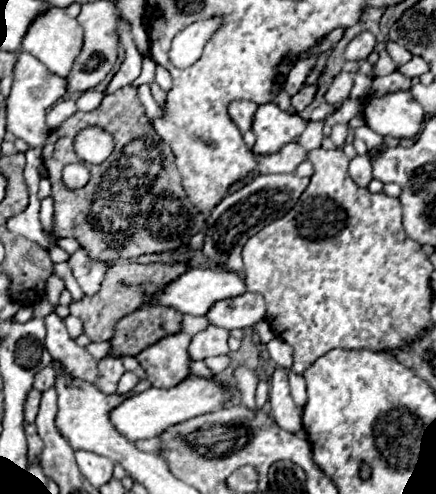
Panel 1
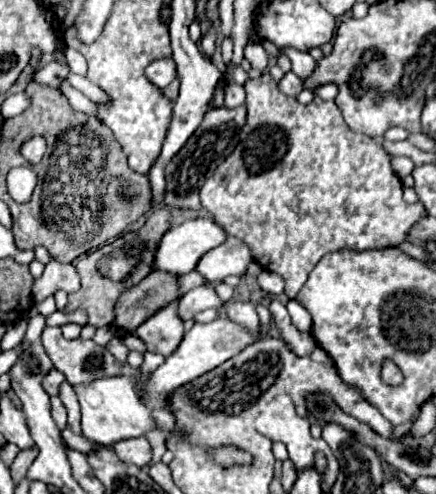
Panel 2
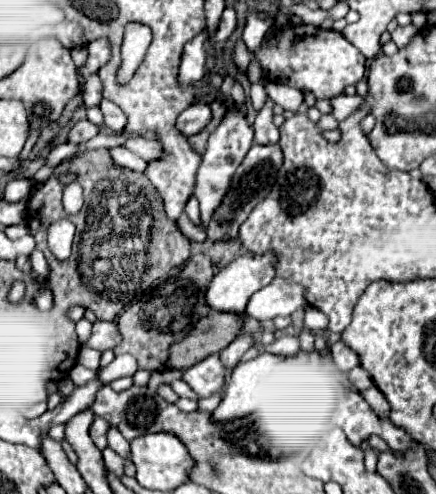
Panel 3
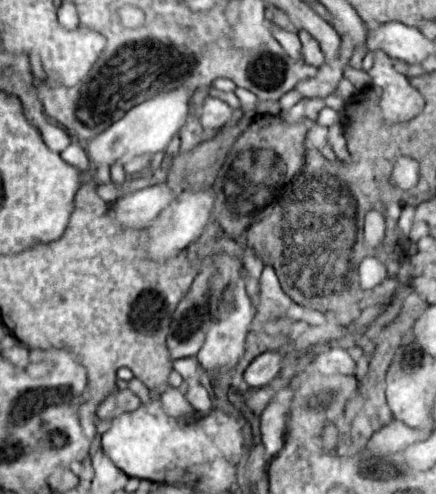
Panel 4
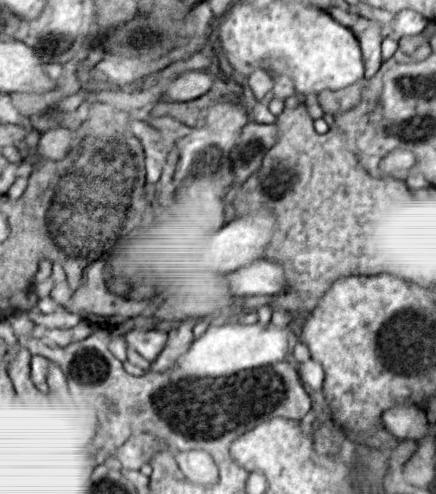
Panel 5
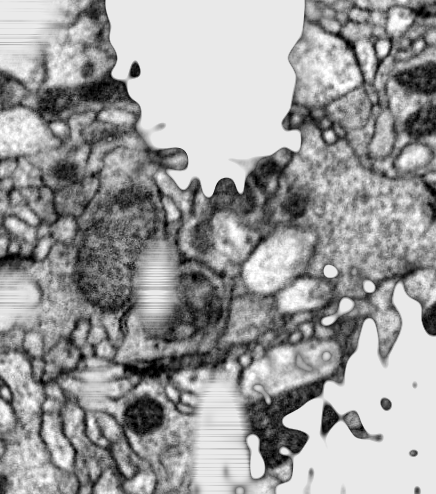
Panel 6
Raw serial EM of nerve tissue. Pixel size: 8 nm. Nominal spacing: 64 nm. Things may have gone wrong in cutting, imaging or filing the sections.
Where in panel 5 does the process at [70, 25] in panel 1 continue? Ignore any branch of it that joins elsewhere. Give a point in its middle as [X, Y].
[13, 67]

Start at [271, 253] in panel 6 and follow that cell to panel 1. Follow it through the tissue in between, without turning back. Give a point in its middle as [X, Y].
[194, 293]

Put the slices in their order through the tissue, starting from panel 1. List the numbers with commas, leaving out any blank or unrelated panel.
1, 2, 3, 4, 5, 6

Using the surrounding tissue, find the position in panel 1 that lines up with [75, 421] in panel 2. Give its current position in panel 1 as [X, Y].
[50, 420]

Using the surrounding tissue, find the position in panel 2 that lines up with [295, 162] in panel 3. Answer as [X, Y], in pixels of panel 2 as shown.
[260, 123]

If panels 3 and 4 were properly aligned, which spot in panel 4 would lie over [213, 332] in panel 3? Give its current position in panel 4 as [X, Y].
[210, 162]

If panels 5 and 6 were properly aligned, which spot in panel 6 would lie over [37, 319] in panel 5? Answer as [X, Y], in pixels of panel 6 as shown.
[84, 375]

